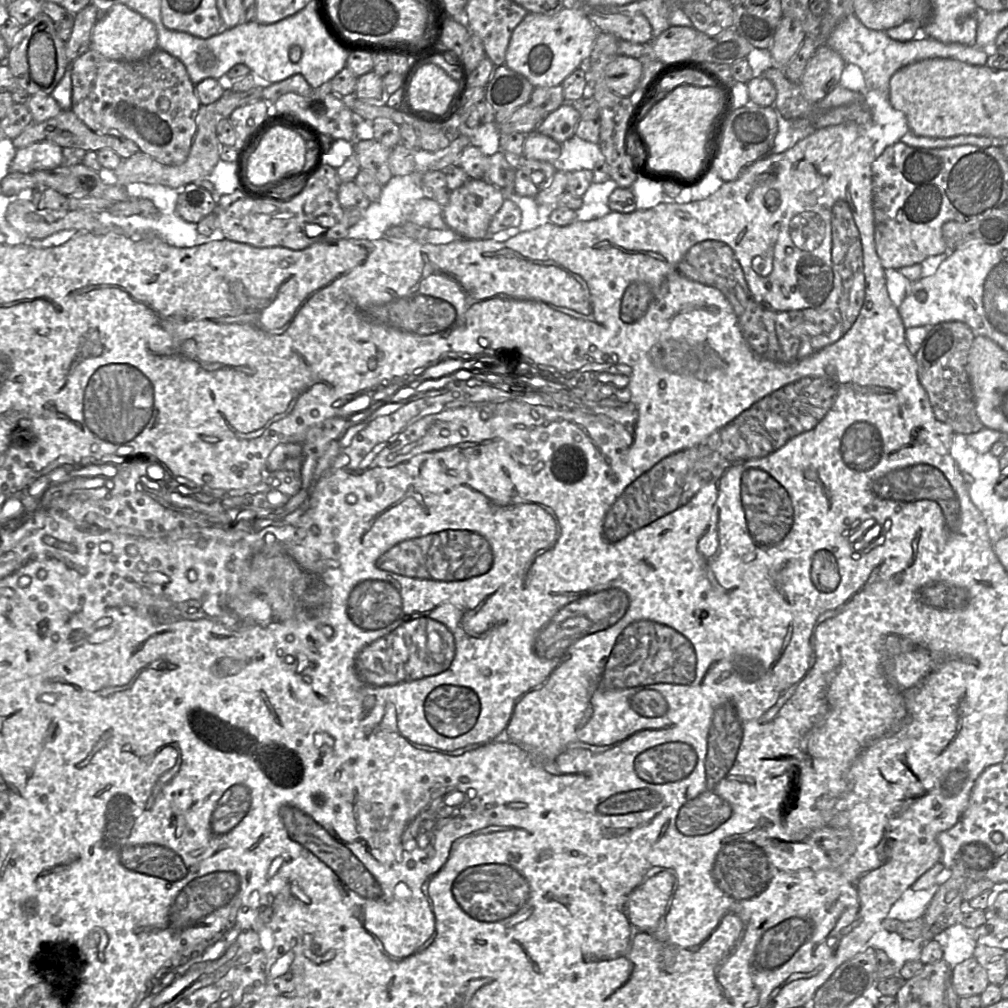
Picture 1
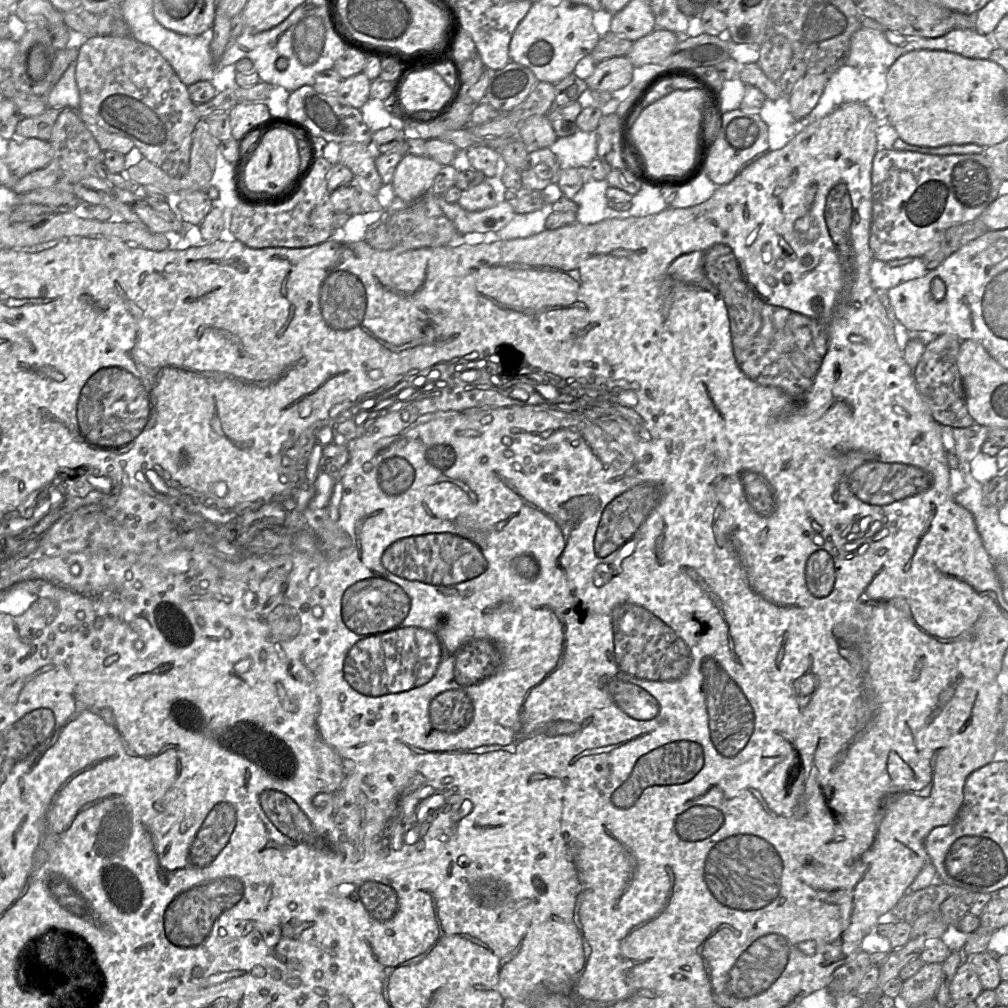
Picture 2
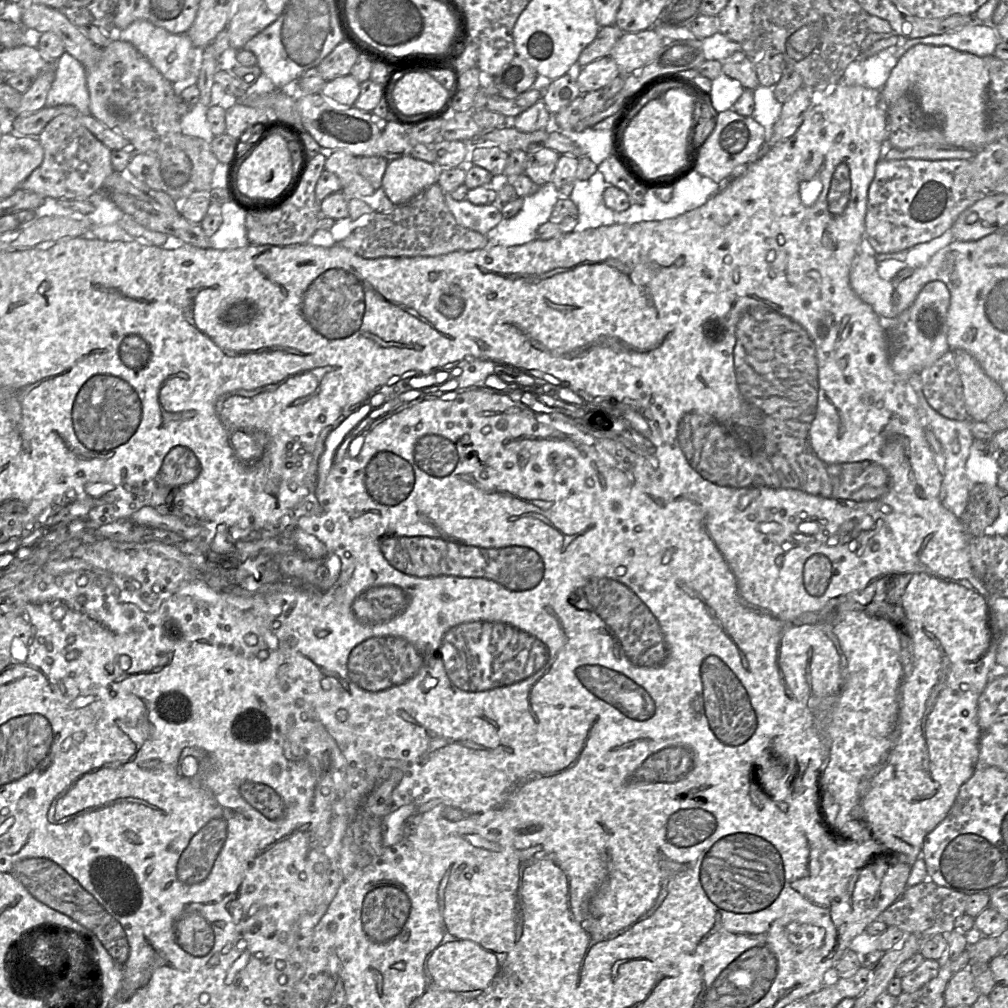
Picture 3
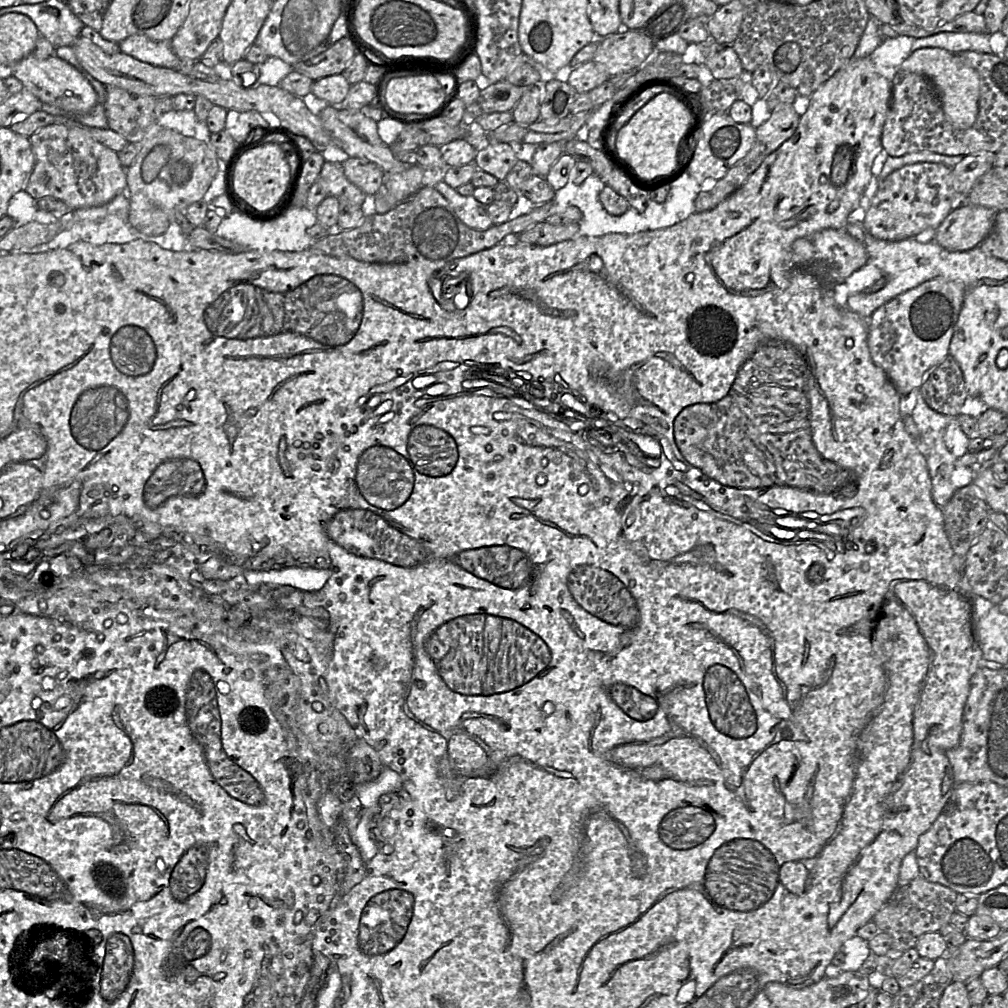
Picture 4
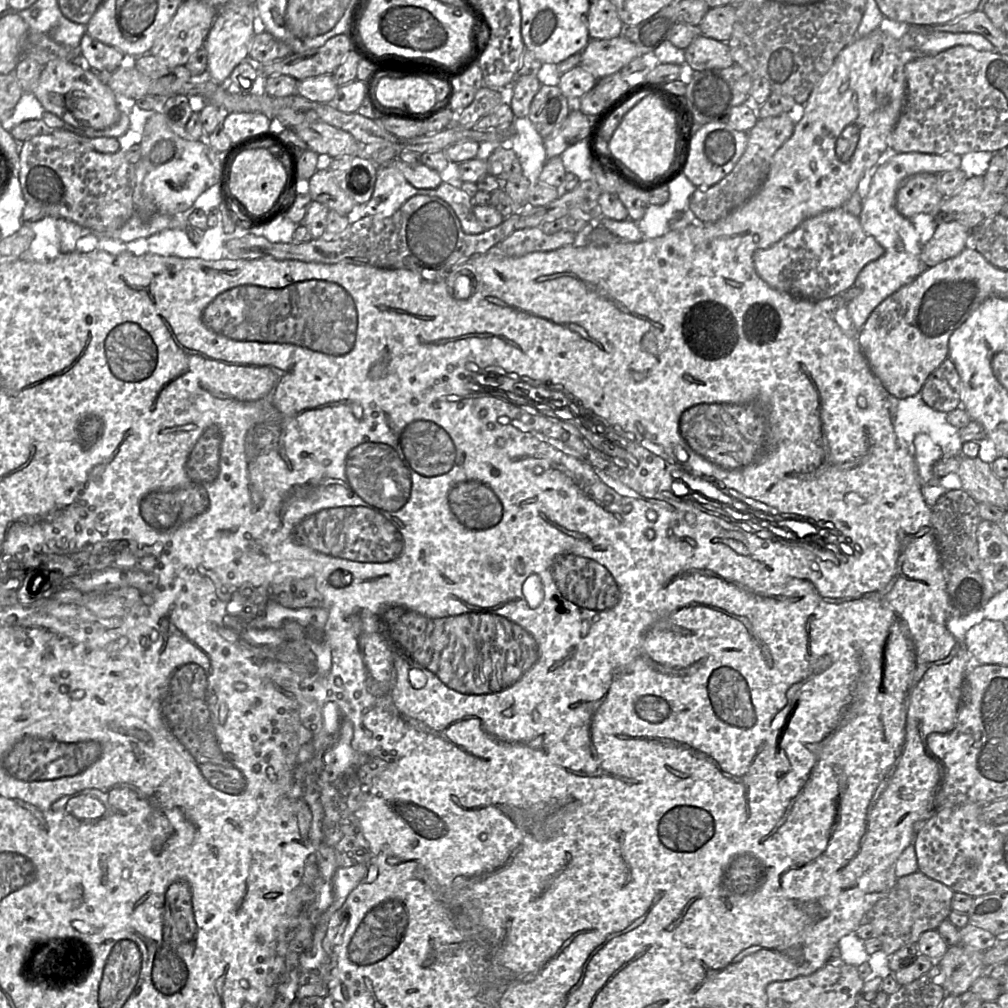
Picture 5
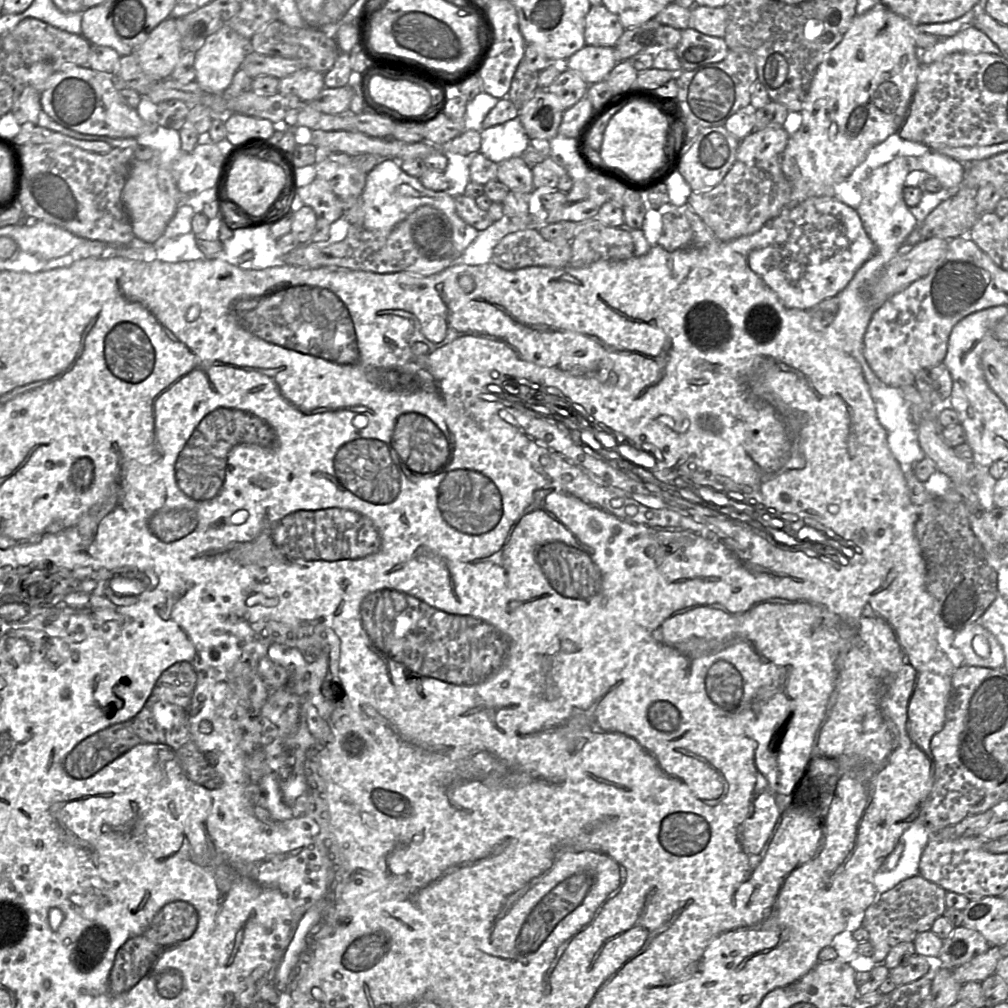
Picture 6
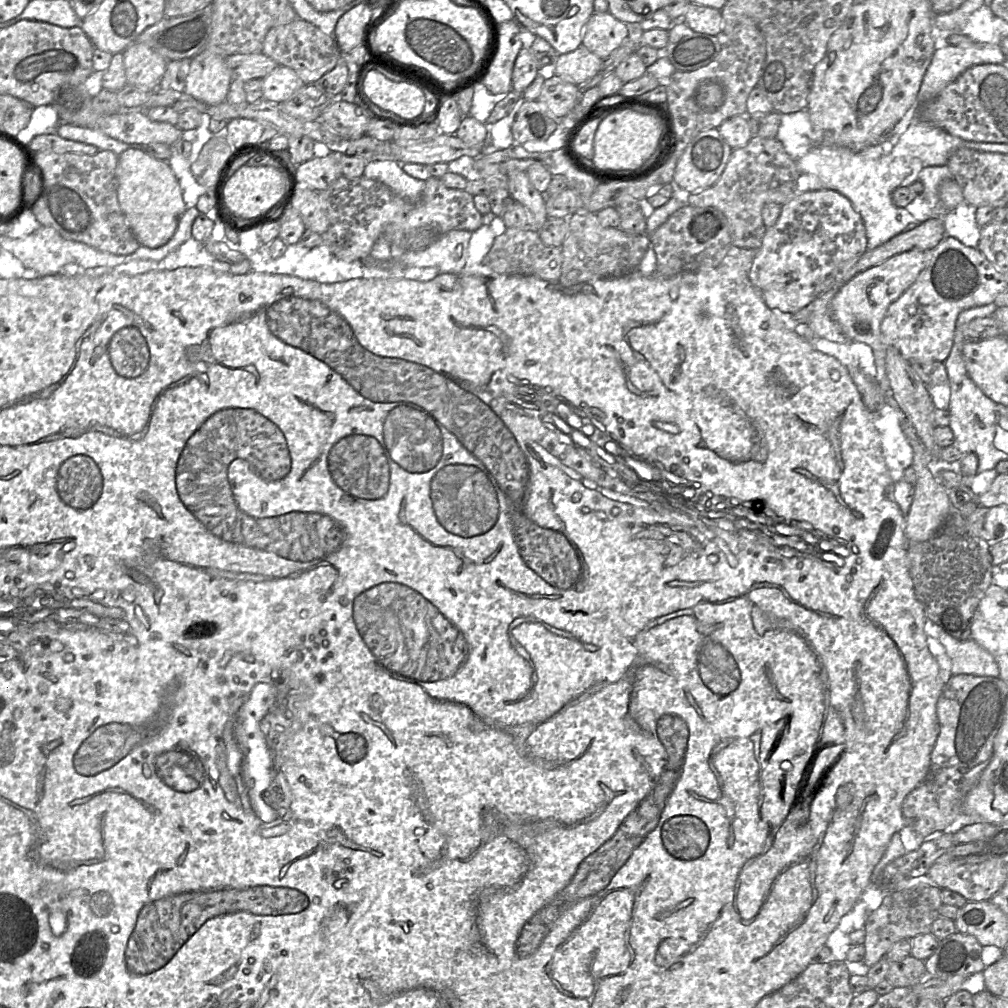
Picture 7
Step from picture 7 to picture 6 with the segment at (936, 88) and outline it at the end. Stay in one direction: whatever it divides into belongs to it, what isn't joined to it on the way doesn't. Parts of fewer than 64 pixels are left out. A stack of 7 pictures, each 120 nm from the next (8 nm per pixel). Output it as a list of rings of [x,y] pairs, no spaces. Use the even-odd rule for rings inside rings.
[[[970,25],[957,34],[940,40],[935,45],[920,51],[921,64],[931,64],[952,53],[1001,55],[1000,49],[982,31]]]

